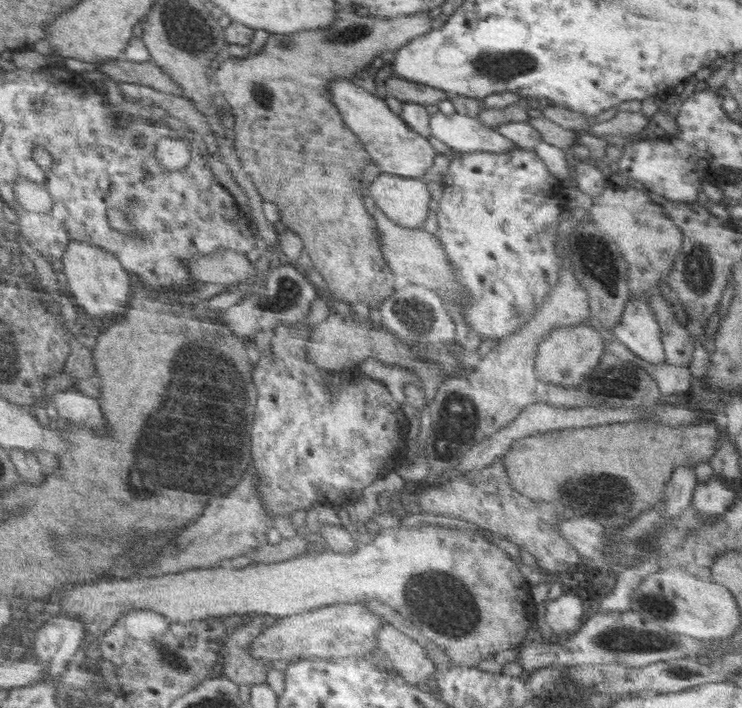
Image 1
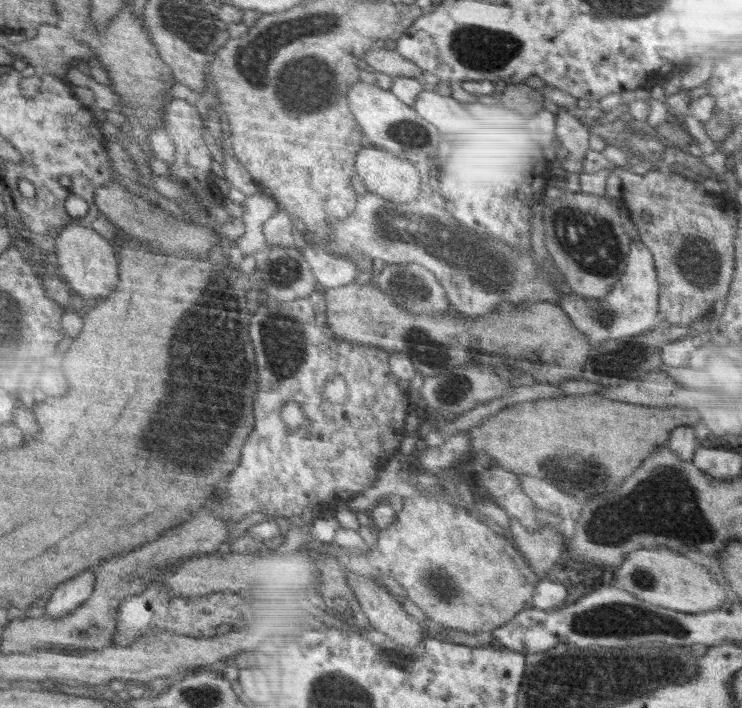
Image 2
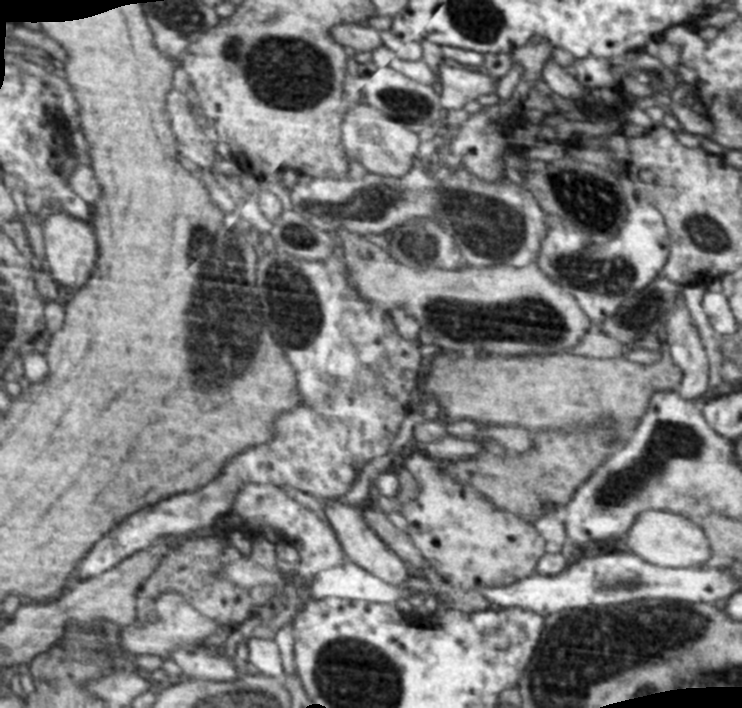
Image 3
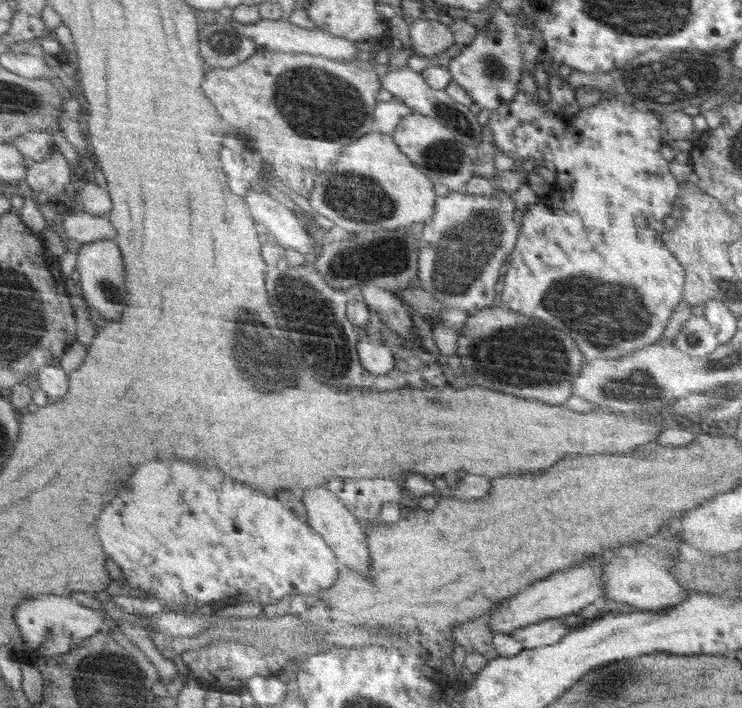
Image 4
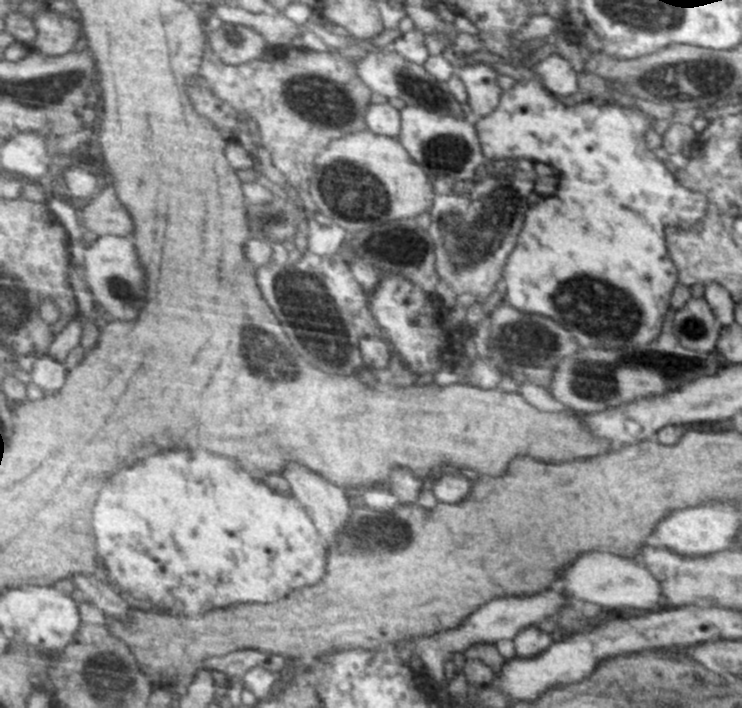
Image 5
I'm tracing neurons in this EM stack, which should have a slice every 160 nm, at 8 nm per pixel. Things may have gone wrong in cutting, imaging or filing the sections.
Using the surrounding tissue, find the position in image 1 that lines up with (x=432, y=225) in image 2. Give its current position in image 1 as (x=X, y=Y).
(x=438, y=243)

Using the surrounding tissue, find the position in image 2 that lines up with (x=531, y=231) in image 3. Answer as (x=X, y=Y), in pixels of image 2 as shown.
(x=528, y=266)

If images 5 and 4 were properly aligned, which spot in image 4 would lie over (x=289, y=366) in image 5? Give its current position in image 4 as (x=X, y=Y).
(x=287, y=370)

